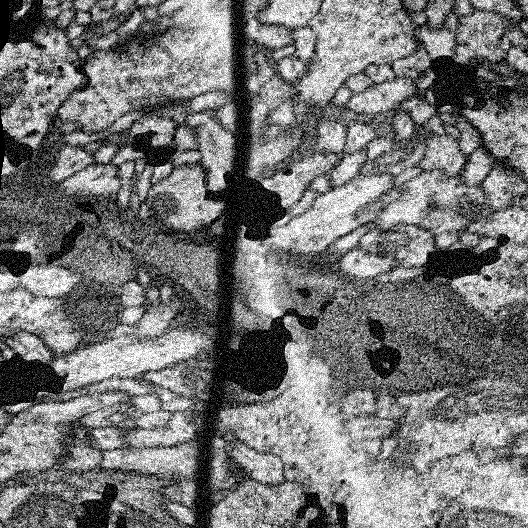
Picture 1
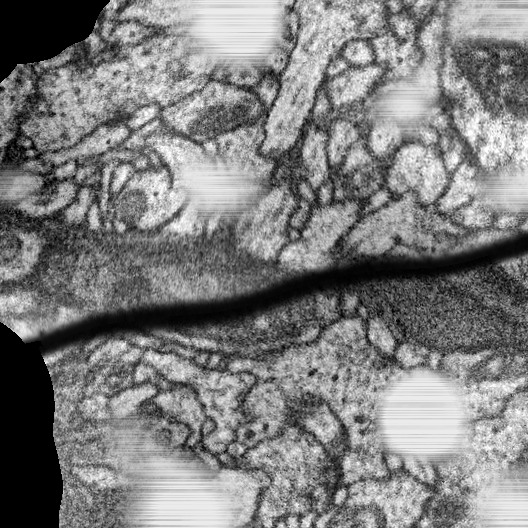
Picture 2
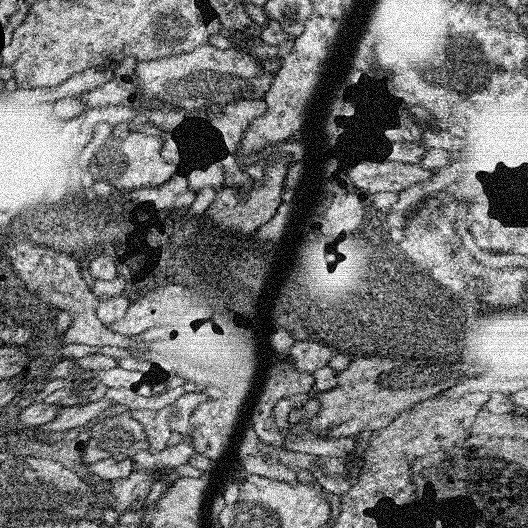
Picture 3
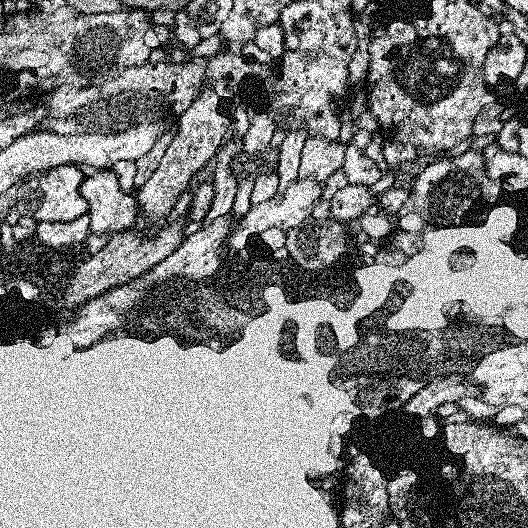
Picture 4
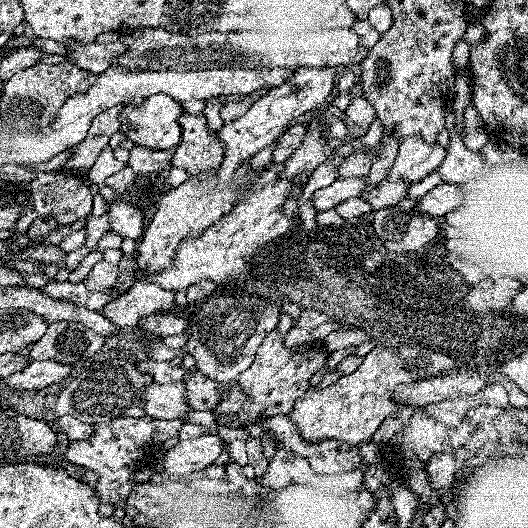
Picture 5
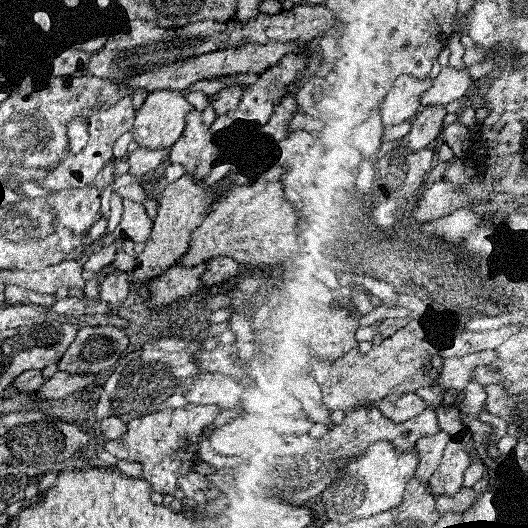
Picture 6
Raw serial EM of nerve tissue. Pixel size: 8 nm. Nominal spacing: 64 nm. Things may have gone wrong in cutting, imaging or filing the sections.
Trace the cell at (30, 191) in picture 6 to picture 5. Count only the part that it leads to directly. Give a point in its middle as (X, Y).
(57, 162)

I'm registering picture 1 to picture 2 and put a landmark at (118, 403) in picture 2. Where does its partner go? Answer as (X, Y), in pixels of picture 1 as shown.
(119, 440)

